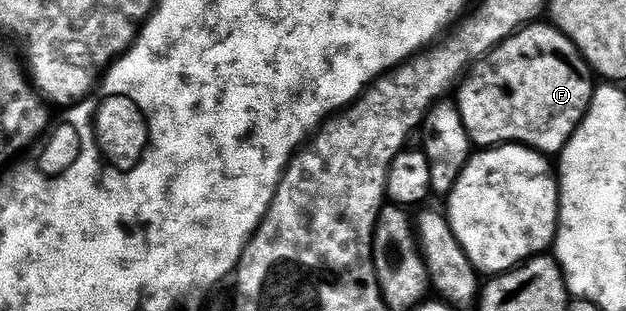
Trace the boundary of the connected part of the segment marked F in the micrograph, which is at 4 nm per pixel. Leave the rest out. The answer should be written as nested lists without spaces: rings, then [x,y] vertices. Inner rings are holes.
[[[528,24],[484,56],[457,87],[457,105],[465,132],[479,148],[527,146],[544,156],[557,156],[581,124],[591,103],[596,83],[581,52],[554,25]]]

